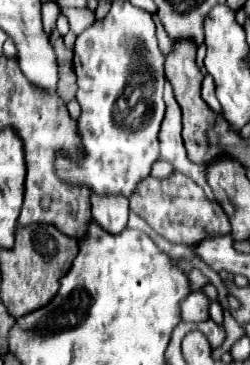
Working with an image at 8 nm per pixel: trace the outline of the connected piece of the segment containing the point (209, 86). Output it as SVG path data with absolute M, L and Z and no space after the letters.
M205 74L205 80L203 80L203 100L209 104L209 108L213 112L221 112L221 106L215 98L215 84L213 84L213 78L209 74Z

